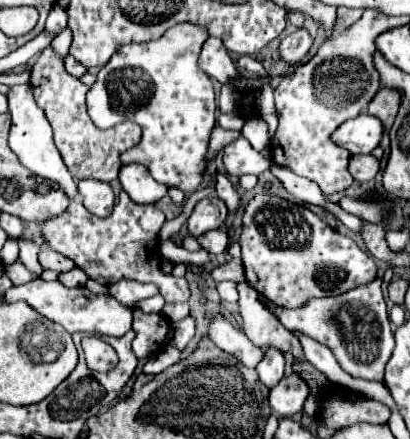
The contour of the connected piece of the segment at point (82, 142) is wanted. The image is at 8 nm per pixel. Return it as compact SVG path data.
M47 46L41 52L41 56L37 58L37 62L33 64L29 82L33 84L37 104L45 112L49 124L53 126L55 144L63 156L65 166L73 174L73 178L75 180L95 178L95 180L103 180L103 182L113 182L121 168L121 160L119 160L121 152L133 148L141 140L141 128L129 120L116 125L115 128L109 128L109 130L97 128L91 122L87 108L85 108L85 96L89 92L89 86L85 86L81 82L81 78L71 76L65 70L63 58L59 54L55 54L51 46Z

